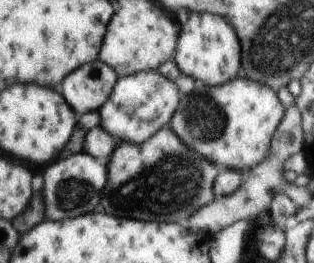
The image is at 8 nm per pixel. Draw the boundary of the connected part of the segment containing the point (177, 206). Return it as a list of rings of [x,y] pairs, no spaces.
[[[169,126],[158,130],[143,144],[118,143],[107,165],[109,180],[101,196],[101,206],[107,214],[153,222],[179,222],[187,229],[189,216],[213,201],[213,184],[220,171],[213,162],[187,148]]]

